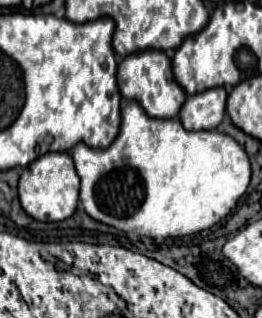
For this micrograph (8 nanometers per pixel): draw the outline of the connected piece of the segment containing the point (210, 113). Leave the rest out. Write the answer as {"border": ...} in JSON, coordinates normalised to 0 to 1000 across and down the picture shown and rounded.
{"border":[[[805,277],[775,296],[714,302],[683,352],[683,377],[706,409],[813,409],[844,390],[859,365],[859,321],[859,277]]]}

